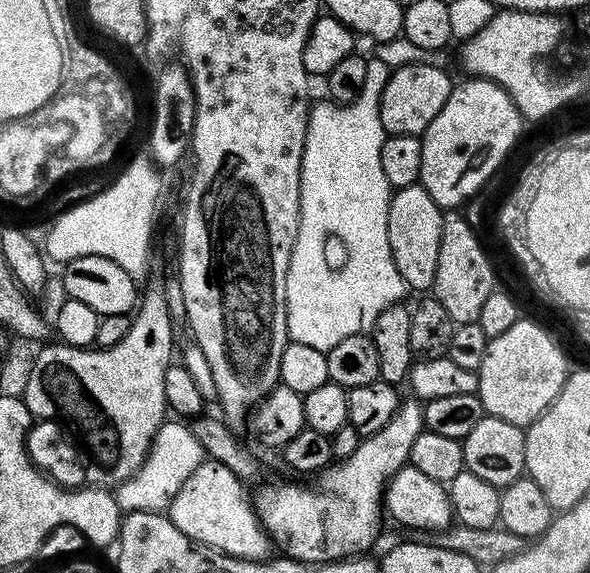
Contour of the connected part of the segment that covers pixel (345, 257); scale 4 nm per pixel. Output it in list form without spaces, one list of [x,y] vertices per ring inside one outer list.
[[[374,58],[369,59],[366,66],[366,82],[362,85],[358,98],[354,98],[349,104],[313,103],[308,113],[308,129],[306,130],[306,142],[302,154],[302,174],[300,175],[300,225],[286,274],[286,322],[288,323],[289,341],[297,340],[303,342],[305,346],[314,346],[314,350],[322,350],[326,353],[334,346],[338,346],[338,342],[342,342],[342,338],[350,338],[350,334],[367,333],[378,318],[378,314],[382,314],[382,310],[386,310],[386,306],[405,299],[406,285],[402,274],[398,274],[398,270],[394,266],[394,258],[390,254],[390,238],[386,234],[390,189],[386,182],[386,174],[382,174],[382,142],[386,133],[380,117],[380,98],[388,81],[389,71],[389,65],[386,66],[382,61],[374,60]]]

